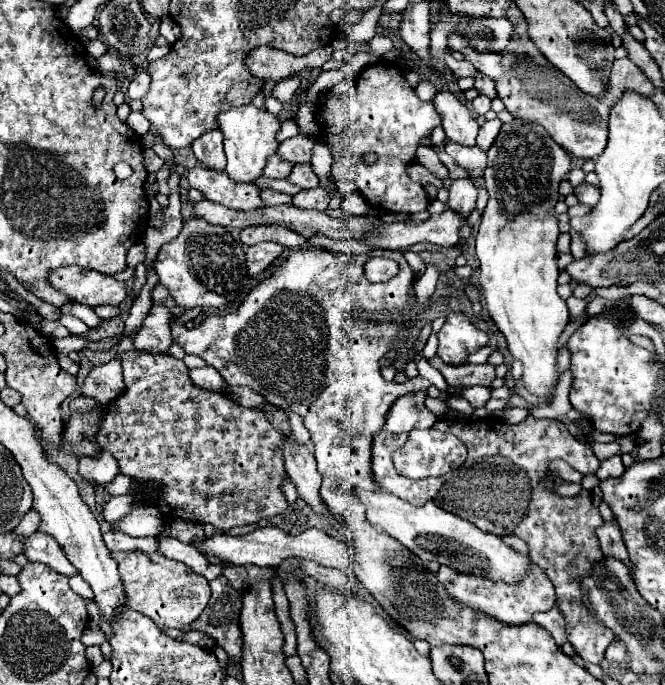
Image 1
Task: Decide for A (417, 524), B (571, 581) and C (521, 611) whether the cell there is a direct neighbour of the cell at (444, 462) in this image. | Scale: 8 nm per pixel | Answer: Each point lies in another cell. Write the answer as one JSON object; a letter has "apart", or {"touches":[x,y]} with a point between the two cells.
{"A":"apart","B":{"touches":[429,476]},"C":"apart"}

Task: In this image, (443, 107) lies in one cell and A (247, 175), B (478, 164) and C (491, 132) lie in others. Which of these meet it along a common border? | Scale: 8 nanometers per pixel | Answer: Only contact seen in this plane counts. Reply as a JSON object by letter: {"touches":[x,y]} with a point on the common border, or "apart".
{"A":"apart","B":{"touches":[459,143]},"C":{"touches":[477,134]}}

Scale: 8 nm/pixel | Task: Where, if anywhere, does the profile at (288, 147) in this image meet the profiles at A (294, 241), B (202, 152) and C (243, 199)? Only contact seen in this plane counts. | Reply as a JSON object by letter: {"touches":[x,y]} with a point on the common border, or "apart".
{"A":"apart","B":"apart","C":"apart"}

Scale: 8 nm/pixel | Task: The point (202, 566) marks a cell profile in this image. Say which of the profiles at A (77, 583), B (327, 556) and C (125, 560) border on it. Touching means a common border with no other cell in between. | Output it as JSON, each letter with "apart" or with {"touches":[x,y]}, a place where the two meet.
{"A":"apart","B":{"touches":[198,550]},"C":{"touches":[185,564]}}

